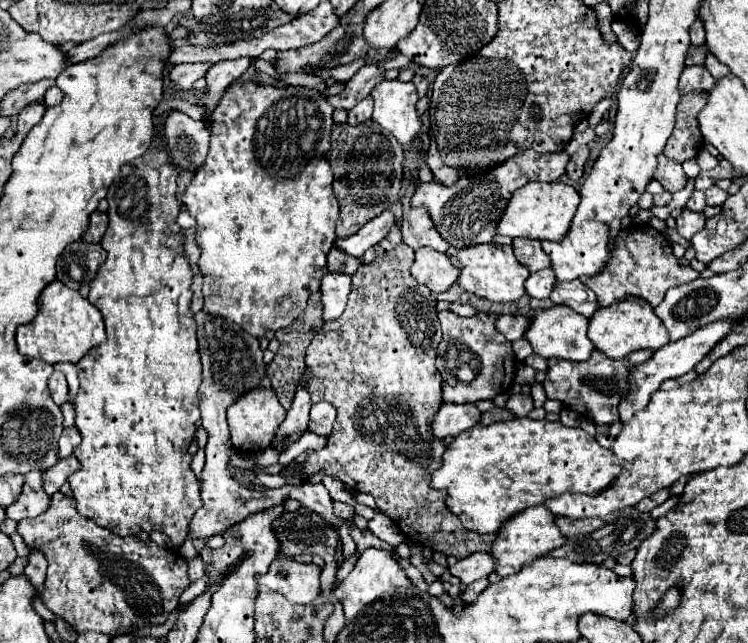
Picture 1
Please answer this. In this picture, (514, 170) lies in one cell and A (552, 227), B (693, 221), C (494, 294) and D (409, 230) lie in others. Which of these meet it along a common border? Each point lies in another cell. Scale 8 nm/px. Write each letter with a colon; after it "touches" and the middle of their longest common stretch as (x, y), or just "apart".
A: touches (519, 189)
B: apart
C: touches (472, 245)
D: touches (430, 217)

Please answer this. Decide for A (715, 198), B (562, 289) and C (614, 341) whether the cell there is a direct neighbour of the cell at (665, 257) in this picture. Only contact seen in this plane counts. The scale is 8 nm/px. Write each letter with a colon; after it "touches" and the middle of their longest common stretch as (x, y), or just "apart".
A: apart
B: touches (591, 290)
C: touches (628, 296)

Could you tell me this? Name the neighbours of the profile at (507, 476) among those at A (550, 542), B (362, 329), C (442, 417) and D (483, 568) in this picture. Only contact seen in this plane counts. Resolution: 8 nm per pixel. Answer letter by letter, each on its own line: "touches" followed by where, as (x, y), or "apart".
A: touches (517, 513)
B: touches (447, 495)
C: touches (462, 431)
D: apart

